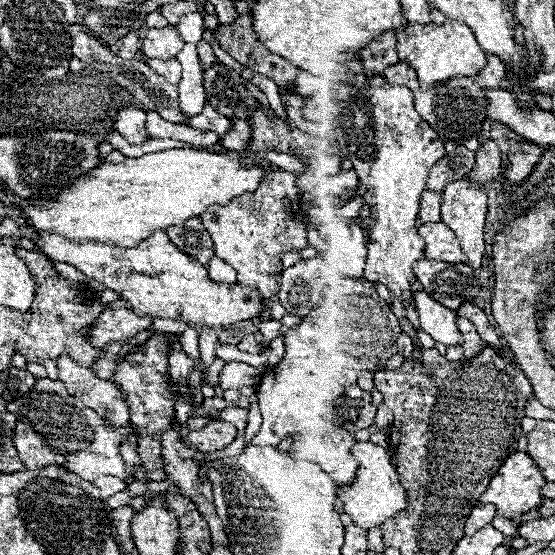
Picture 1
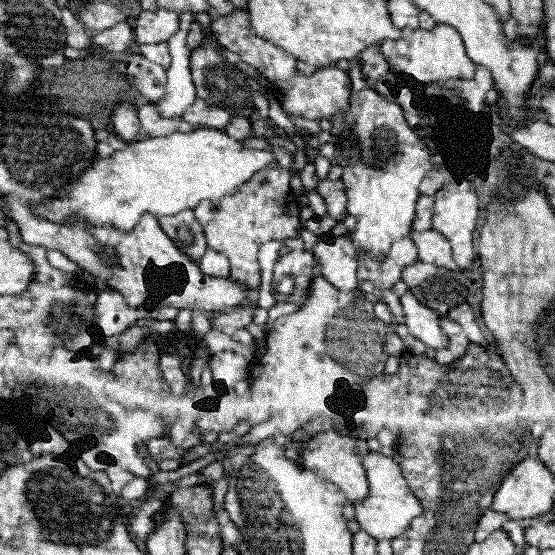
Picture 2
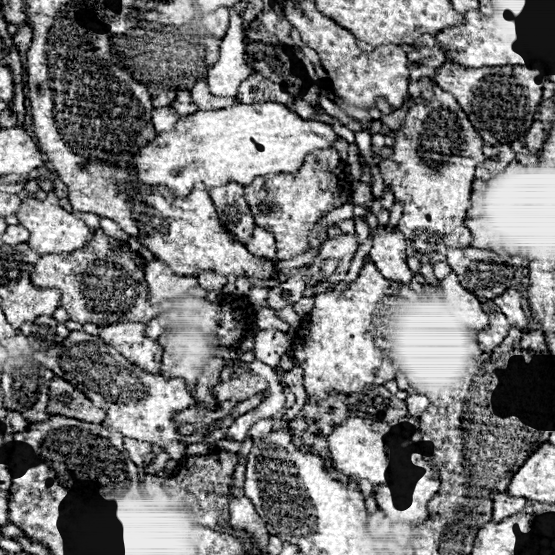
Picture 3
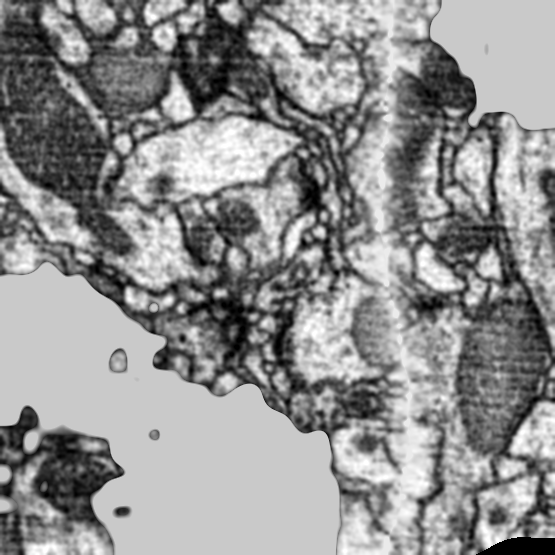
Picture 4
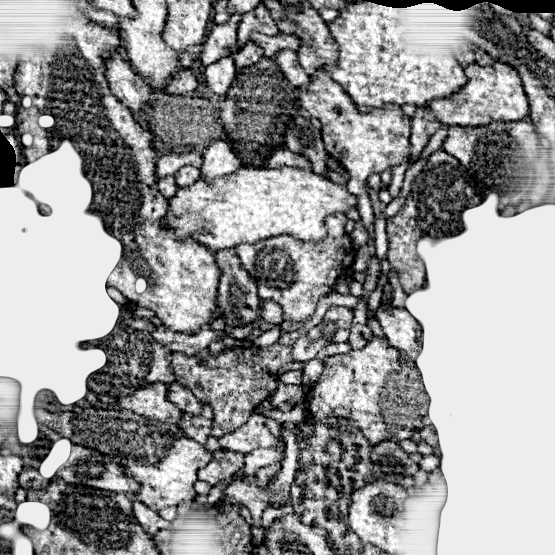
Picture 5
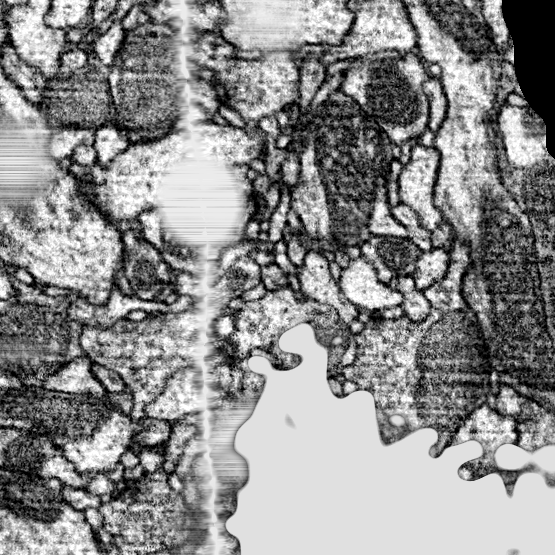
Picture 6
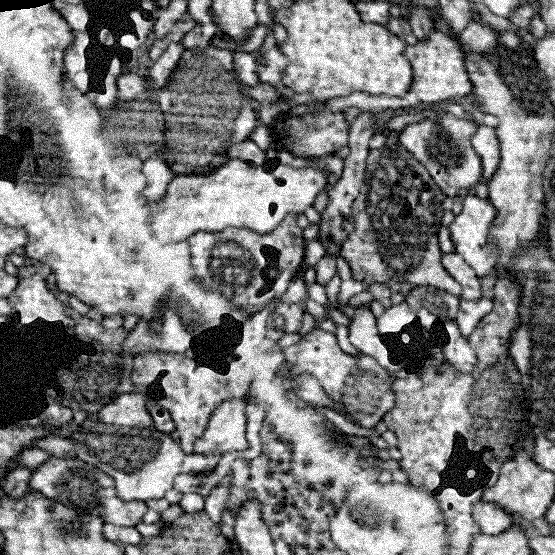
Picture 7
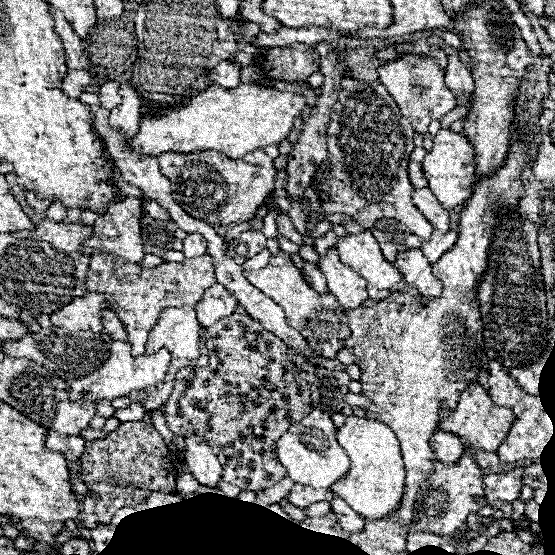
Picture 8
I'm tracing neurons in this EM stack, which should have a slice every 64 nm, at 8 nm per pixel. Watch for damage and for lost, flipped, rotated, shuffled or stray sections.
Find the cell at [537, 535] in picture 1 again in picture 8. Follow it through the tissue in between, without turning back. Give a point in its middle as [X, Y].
[505, 488]

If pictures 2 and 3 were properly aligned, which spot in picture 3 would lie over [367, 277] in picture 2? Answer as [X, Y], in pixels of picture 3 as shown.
[413, 261]

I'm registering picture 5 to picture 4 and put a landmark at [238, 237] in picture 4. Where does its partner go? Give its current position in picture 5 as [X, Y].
[273, 289]

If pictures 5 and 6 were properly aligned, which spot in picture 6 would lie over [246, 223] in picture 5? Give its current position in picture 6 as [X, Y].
[148, 193]

